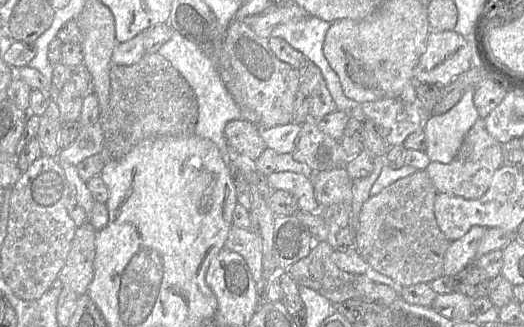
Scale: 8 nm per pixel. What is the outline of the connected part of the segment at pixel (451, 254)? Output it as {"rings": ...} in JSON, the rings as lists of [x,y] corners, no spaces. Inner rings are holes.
{"rings":[[[472,227],[462,238],[450,243],[444,256],[443,275],[455,276],[477,258],[477,248],[488,229]]]}

